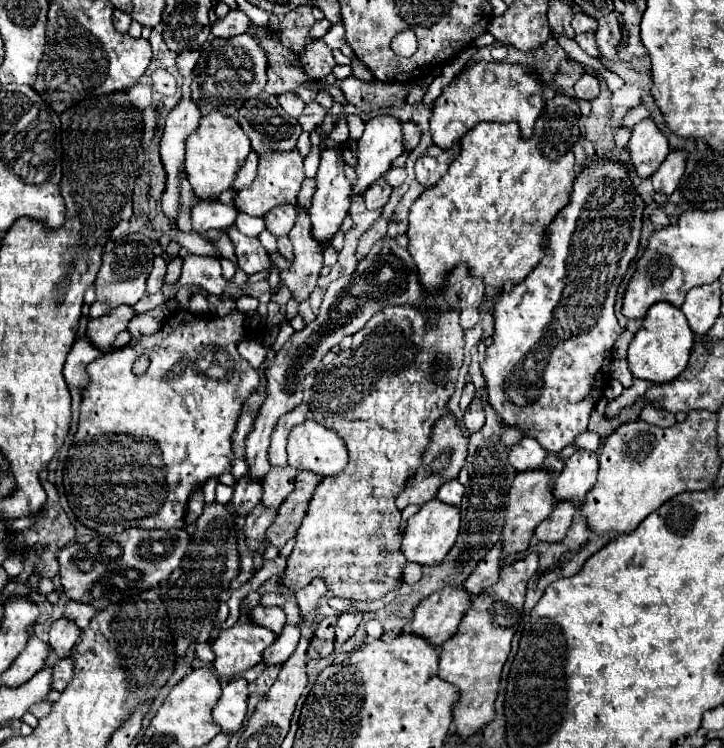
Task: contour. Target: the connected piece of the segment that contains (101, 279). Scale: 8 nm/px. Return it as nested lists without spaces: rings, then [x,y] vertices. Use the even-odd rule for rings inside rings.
[[[148,238],[140,240],[128,240],[122,244],[116,244],[110,252],[102,254],[102,266],[96,274],[96,302],[90,306],[90,318],[98,318],[106,314],[110,308],[122,306],[122,304],[136,304],[144,292],[146,292],[146,278],[150,272],[150,264],[154,258],[154,242]]]

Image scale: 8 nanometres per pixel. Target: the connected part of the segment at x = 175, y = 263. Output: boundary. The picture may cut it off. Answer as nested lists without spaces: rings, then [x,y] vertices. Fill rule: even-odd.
[[[174,256],[168,264],[168,272],[166,272],[166,284],[174,284],[180,276],[180,268],[182,268],[182,258]]]

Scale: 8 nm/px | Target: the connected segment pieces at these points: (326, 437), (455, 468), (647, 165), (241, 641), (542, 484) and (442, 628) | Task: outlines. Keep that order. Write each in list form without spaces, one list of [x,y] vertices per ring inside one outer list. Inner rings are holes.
[[[306,420],[288,436],[288,464],[298,470],[332,476],[348,464],[348,450],[338,432],[316,420]]]
[[[446,414],[442,416],[434,428],[432,428],[432,434],[430,434],[430,444],[422,456],[422,464],[416,468],[414,476],[408,480],[406,488],[398,494],[396,498],[396,508],[398,510],[404,510],[408,504],[416,504],[416,506],[422,506],[424,502],[432,500],[438,492],[438,488],[446,482],[446,480],[454,480],[458,478],[458,472],[460,468],[464,466],[466,462],[466,456],[468,456],[468,438],[460,432],[460,428],[456,426],[456,418]]]
[[[648,118],[634,126],[630,142],[630,162],[634,164],[634,170],[640,178],[650,178],[664,158],[670,154],[670,146],[666,136],[656,128],[656,124]]]
[[[242,610],[238,622],[232,628],[228,628],[228,630],[220,630],[218,638],[212,642],[212,650],[216,654],[214,668],[218,670],[220,676],[236,676],[236,674],[242,674],[244,670],[256,666],[262,660],[262,652],[274,642],[274,636],[276,634],[272,630],[254,624],[250,620],[250,614]]]
[[[546,470],[516,474],[512,488],[510,488],[510,500],[508,500],[508,508],[506,508],[504,526],[502,526],[502,554],[504,554],[504,558],[510,554],[524,552],[530,546],[530,538],[534,534],[534,528],[542,520],[546,520],[550,516],[550,512],[554,510],[556,500],[554,500],[552,488],[550,488],[550,480],[552,480],[552,474]]]
[[[444,588],[414,610],[410,632],[426,638],[432,646],[440,646],[456,634],[468,606],[470,596],[462,588]]]

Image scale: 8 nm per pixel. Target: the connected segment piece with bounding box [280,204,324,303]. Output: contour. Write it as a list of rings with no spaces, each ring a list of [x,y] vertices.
[[[296,204],[296,210],[298,218],[288,234],[294,247],[294,262],[290,270],[280,271],[280,278],[288,286],[293,298],[300,303],[308,299],[315,288],[324,263],[323,248],[312,238],[308,212],[300,204]]]

